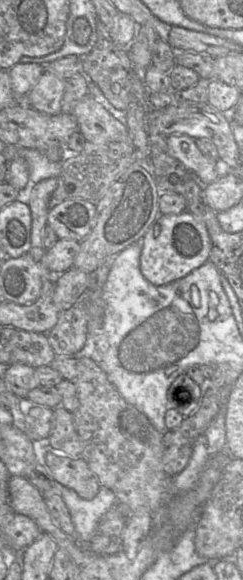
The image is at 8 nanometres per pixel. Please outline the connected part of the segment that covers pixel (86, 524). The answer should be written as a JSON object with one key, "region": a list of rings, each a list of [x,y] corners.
{"region":[[[56,483],[55,489],[60,492],[68,508],[80,546],[85,546],[91,541],[101,518],[119,503],[113,491],[106,487],[101,487],[91,500],[82,499],[76,492],[60,483]]]}

